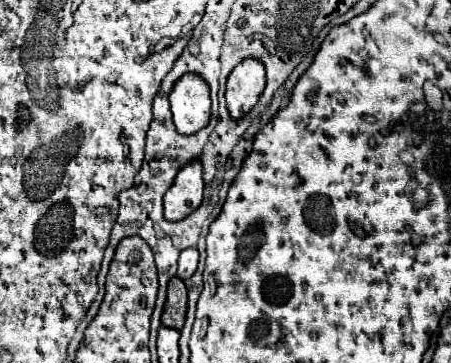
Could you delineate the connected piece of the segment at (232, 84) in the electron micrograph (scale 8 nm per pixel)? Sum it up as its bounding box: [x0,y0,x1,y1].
[226,58,266,118]

